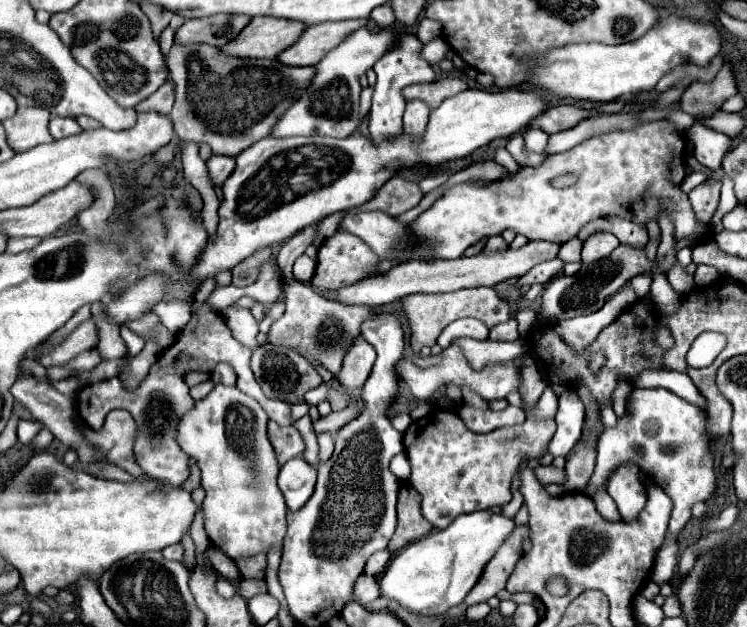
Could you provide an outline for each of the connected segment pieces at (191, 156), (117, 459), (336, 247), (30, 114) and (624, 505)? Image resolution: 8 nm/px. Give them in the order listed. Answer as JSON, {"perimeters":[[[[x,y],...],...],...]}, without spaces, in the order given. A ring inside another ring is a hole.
{"perimeters":[[[[183,142],[181,144],[181,162],[183,162],[183,178],[193,184],[193,188],[199,190],[205,206],[203,206],[203,226],[211,234],[215,232],[217,224],[217,206],[219,198],[217,192],[209,180],[207,166],[199,156],[199,144],[195,142]]],[[[127,410],[109,412],[105,426],[99,432],[83,426],[79,426],[79,430],[83,432],[83,436],[87,436],[87,440],[91,440],[91,444],[99,444],[99,448],[103,448],[103,456],[107,456],[111,464],[117,464],[135,478],[143,476],[143,470],[133,458],[133,444],[139,430],[137,422]]],[[[335,232],[319,248],[317,270],[315,270],[311,284],[321,290],[335,290],[335,288],[341,288],[343,284],[351,284],[355,280],[361,280],[363,276],[371,276],[375,272],[373,266],[377,262],[379,262],[379,256],[359,236],[349,234],[349,232]]],[[[19,106],[15,116],[3,120],[9,146],[15,152],[23,152],[27,148],[49,144],[53,136],[47,130],[49,112],[45,108],[23,108]]],[[[633,462],[615,468],[605,486],[625,522],[633,522],[647,504],[647,490],[639,478],[637,464]]]]}

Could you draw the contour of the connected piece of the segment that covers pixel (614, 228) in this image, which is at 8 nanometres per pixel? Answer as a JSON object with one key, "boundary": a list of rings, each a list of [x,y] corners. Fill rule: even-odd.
{"boundary":[[[606,217],[591,220],[577,234],[577,238],[585,240],[597,230],[609,230],[615,234],[623,244],[633,244],[633,246],[645,246],[647,244],[647,228],[620,217]]]}

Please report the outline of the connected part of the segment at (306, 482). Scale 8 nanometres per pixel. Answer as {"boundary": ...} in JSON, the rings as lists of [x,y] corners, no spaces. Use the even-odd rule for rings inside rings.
{"boundary":[[[301,456],[287,460],[279,468],[279,488],[285,496],[289,510],[299,510],[309,498],[315,488],[317,470],[307,464]]]}

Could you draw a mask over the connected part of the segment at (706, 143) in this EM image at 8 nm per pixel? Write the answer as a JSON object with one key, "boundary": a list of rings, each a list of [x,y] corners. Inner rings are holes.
{"boundary":[[[695,122],[691,126],[691,130],[687,132],[687,138],[691,138],[695,144],[693,156],[697,158],[697,162],[703,164],[705,168],[711,168],[711,170],[717,170],[721,166],[721,158],[731,148],[729,136],[715,132],[711,128],[705,128],[699,122]]]}

